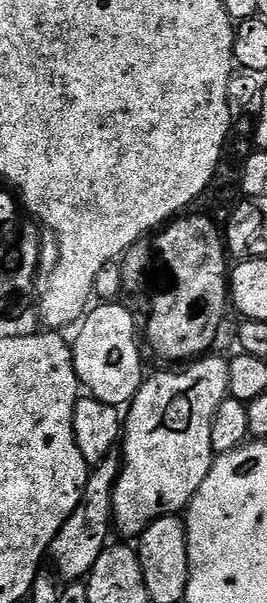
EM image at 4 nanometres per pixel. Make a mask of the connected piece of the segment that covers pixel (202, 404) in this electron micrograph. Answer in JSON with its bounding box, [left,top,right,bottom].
[111,356,229,539]

